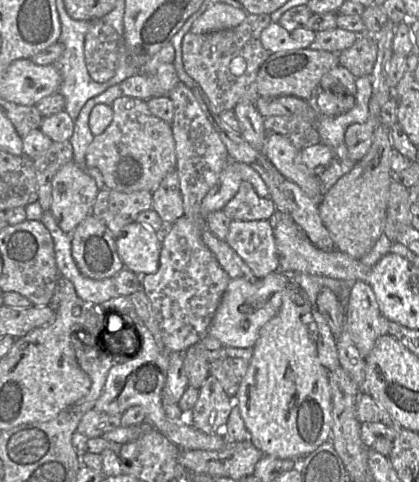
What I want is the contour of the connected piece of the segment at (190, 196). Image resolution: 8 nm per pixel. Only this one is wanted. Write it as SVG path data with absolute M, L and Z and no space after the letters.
M178 82L169 93L169 98L174 107L173 121L170 126L175 141L175 171L183 201L183 216L200 217L202 200L217 183L221 171L229 160L229 154L190 88Z

